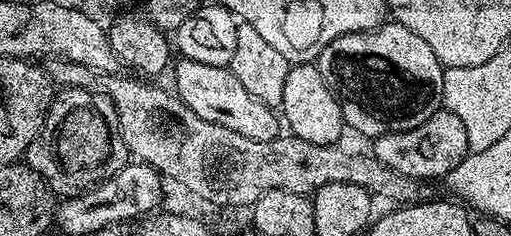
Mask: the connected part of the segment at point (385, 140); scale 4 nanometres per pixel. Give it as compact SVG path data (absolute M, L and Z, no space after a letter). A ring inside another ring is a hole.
M445 109L433 113L433 117L417 125L417 129L390 131L377 136L373 140L373 147L375 159L381 161L381 165L389 165L389 169L397 169L397 173L402 175L428 181L442 180L453 169L457 169L457 165L461 165L461 161L469 153L461 117Z

